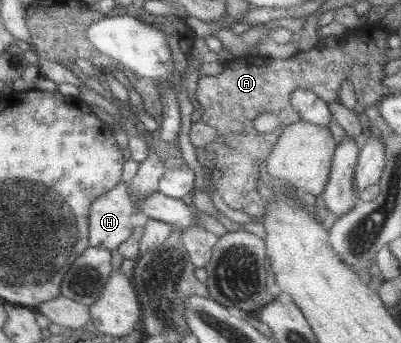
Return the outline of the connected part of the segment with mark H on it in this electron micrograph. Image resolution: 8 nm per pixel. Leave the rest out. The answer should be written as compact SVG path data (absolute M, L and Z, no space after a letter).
M122 181L93 201L88 213L90 245L111 251L118 249L133 233L131 215L136 212L130 187Z

